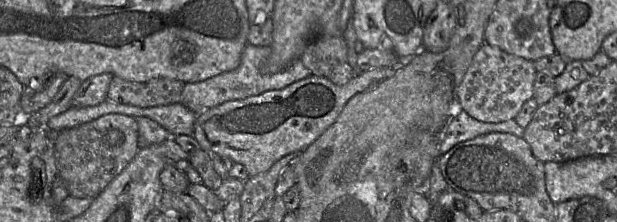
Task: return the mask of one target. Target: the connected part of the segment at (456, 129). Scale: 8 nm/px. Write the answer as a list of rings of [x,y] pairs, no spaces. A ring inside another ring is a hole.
[[[456,108],[456,116],[451,119],[440,143],[439,155],[442,156],[459,143],[493,132],[511,133],[523,138],[525,129],[514,119],[500,123],[486,123],[472,118],[463,109]]]

